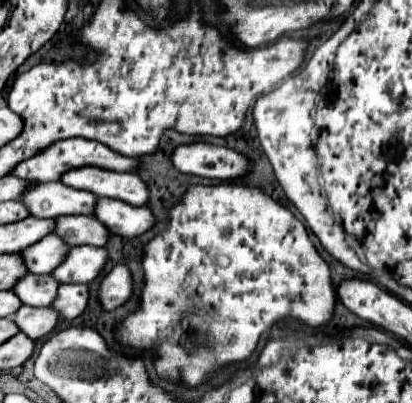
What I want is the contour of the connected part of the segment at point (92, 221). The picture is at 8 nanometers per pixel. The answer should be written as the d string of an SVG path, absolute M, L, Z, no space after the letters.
M59 216L55 232L69 242L69 246L105 246L111 236L109 228L95 216Z

